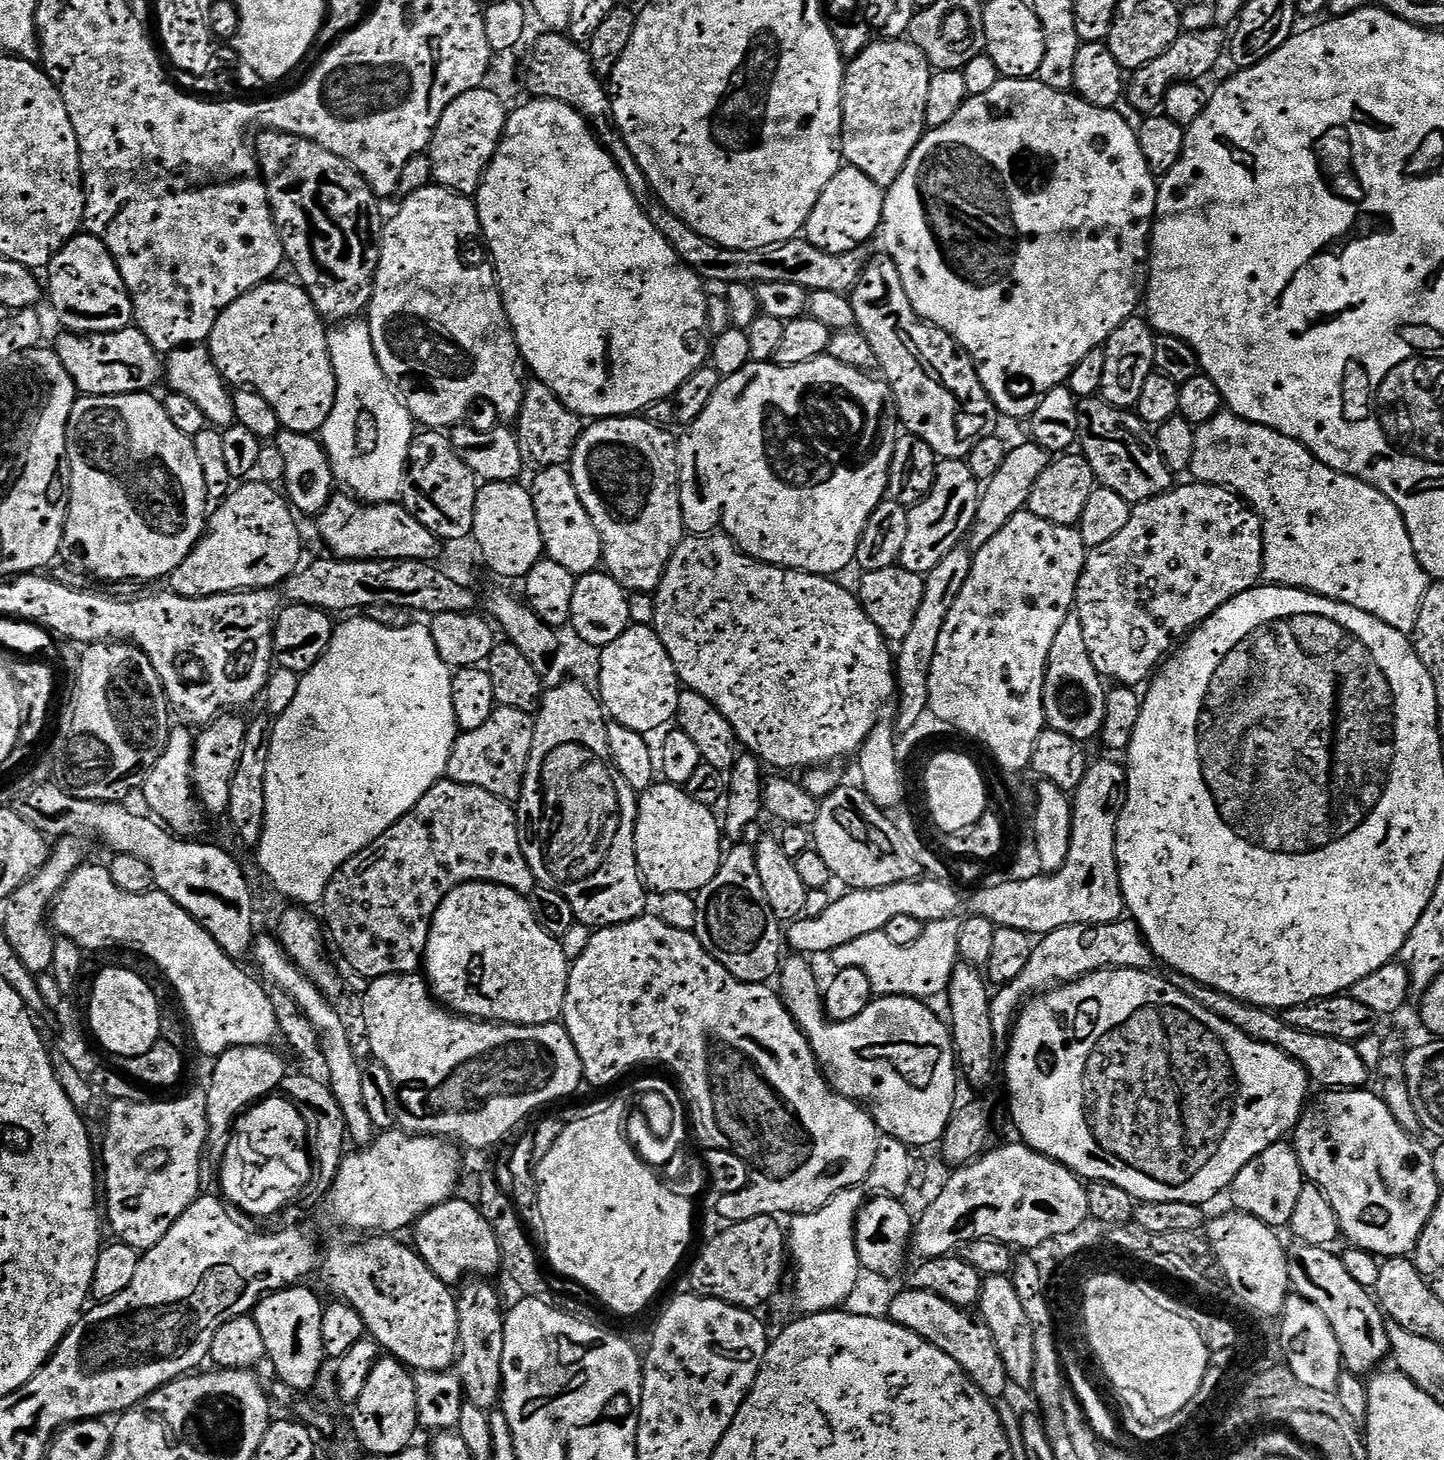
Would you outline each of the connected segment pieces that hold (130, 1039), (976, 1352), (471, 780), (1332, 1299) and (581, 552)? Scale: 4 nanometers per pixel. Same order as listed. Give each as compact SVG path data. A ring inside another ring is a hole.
M108 968L96 980L92 988L92 1001L88 1004L88 1024L96 1035L95 1043L113 1052L119 1058L146 1054L150 1046L154 1046L162 1039L160 1034L160 1006L161 997L156 997L156 992L136 972L128 968Z
M917 1288L903 1291L897 1291L893 1295L887 1319L898 1326L904 1326L906 1330L912 1330L914 1334L938 1346L938 1350L950 1354L950 1358L954 1358L954 1362L958 1362L958 1366L966 1370L966 1374L978 1385L982 1394L986 1394L993 1402L999 1401L999 1396L1010 1388L1010 1381L1002 1362L1002 1354L998 1354L998 1346L994 1346L994 1334L990 1334L990 1326L986 1326L979 1315L946 1302L946 1298L938 1294Z
M497 706L485 724L478 726L478 730L457 735L450 754L447 779L466 786L478 786L509 802L519 801L534 746L535 729L533 713Z
M1299 1242L1293 1245L1287 1249L1287 1254L1288 1279L1295 1295L1318 1306L1318 1310L1326 1314L1326 1322L1330 1322L1338 1338L1343 1367L1351 1375L1363 1377L1364 1372L1375 1373L1383 1365L1380 1363L1389 1359L1390 1347L1386 1316L1373 1293L1350 1278L1343 1259L1337 1253L1335 1256L1328 1248L1315 1248Z
M567 467L542 468L533 476L530 491L542 530L544 556L558 562L558 566L566 566L577 578L597 571L604 559L604 547L590 514L586 514L586 506L582 506L582 498L578 498L578 490L574 490L571 471Z

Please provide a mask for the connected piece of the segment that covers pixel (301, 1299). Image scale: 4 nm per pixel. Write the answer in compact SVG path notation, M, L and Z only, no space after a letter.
M293 1286L284 1288L280 1292L269 1292L254 1309L254 1319L258 1330L262 1334L262 1342L266 1342L267 1363L272 1363L272 1368L276 1371L275 1379L287 1388L291 1388L293 1393L308 1392L316 1384L316 1379L320 1376L320 1367L326 1364L324 1347L322 1346L322 1314L325 1305L320 1304L320 1300L305 1286Z

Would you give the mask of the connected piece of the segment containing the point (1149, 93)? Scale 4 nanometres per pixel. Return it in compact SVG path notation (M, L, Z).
M1213 26L1205 32L1184 32L1176 39L1174 46L1166 50L1166 54L1154 58L1154 62L1146 66L1135 69L1126 84L1126 104L1128 100L1134 111L1141 112L1141 117L1149 117L1163 109L1166 94L1175 84L1203 81L1203 76L1214 71L1216 63L1220 60L1218 28Z

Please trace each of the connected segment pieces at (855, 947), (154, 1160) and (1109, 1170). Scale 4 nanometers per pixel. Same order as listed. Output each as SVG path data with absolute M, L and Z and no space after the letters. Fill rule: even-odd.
M956 918L934 920L924 925L922 938L914 942L914 946L898 946L890 942L890 938L882 932L862 934L862 938L854 938L854 942L846 942L846 946L838 946L830 953L830 960L836 963L837 969L857 968L870 978L870 986L877 997L908 996L927 1001L927 996L947 993L960 951L958 950L958 934L961 921Z
M203 1091L192 1092L181 1100L160 1100L157 1104L131 1104L113 1100L108 1112L108 1129L104 1136L102 1188L108 1191L106 1220L112 1223L117 1241L137 1250L147 1250L178 1222L178 1218L201 1195L200 1170L208 1147L208 1097Z
M1109 968L1035 997L1030 1006L1021 1011L1010 1033L1006 1044L1008 1057L1004 1064L1002 1060L1002 1076L1008 1079L1008 1096L1012 1099L1012 1116L1016 1119L1019 1139L1035 1151L1064 1164L1080 1180L1113 1184L1126 1190L1126 1194L1130 1194L1133 1200L1145 1204L1190 1202L1204 1206L1207 1200L1214 1199L1223 1188L1224 1191L1231 1189L1232 1180L1240 1173L1242 1166L1246 1166L1246 1162L1258 1158L1258 1154L1262 1154L1262 1150L1270 1145L1281 1143L1287 1137L1284 1135L1287 1132L1289 1135L1295 1129L1296 1123L1306 1111L1310 1077L1297 1060L1274 1046L1254 1042L1254 1038L1242 1034L1238 1026L1230 1026L1230 1022L1218 1018L1218 1014L1198 1006L1198 1002L1190 998L1183 987L1175 988L1168 980L1156 981L1154 973L1152 970L1136 972L1133 968ZM1128 1048L1132 1048L1132 1052L1144 1052L1144 1048L1152 1048L1152 1080L1144 1080L1144 1084L1148 1084L1148 1108L1140 1108L1140 1104L1132 1100L1136 1092L1128 1092L1132 1084L1140 1084L1140 1080L1132 1076L1136 1068L1128 1064ZM1160 1088L1172 1088L1172 1100L1166 1099L1164 1104L1160 1104L1160 1096L1164 1096Z

